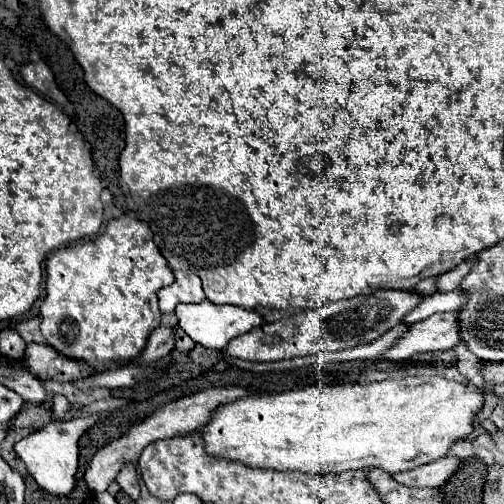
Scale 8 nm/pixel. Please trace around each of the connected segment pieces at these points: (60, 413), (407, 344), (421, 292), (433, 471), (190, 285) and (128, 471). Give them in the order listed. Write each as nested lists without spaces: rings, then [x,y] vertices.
[[[56,396],[53,399],[53,410],[56,420],[62,420],[68,409],[69,402],[64,396]]]
[[[457,312],[433,314],[421,322],[415,322],[407,332],[381,354],[383,360],[407,360],[413,354],[449,350],[461,342]]]
[[[427,278],[427,280],[421,280],[415,288],[413,288],[413,294],[417,296],[429,296],[435,292],[435,278]]]
[[[445,456],[441,460],[429,462],[425,466],[419,466],[409,472],[393,474],[393,478],[405,486],[445,486],[449,478],[461,468],[463,460],[457,456]]]
[[[175,272],[175,282],[159,292],[161,312],[173,312],[175,306],[181,302],[199,303],[206,299],[202,283],[197,274],[189,272]]]
[[[125,466],[121,470],[121,474],[115,478],[121,486],[121,490],[133,498],[133,500],[139,500],[139,494],[141,494],[141,486],[139,486],[139,480],[137,480],[137,472],[135,472],[135,466]]]

